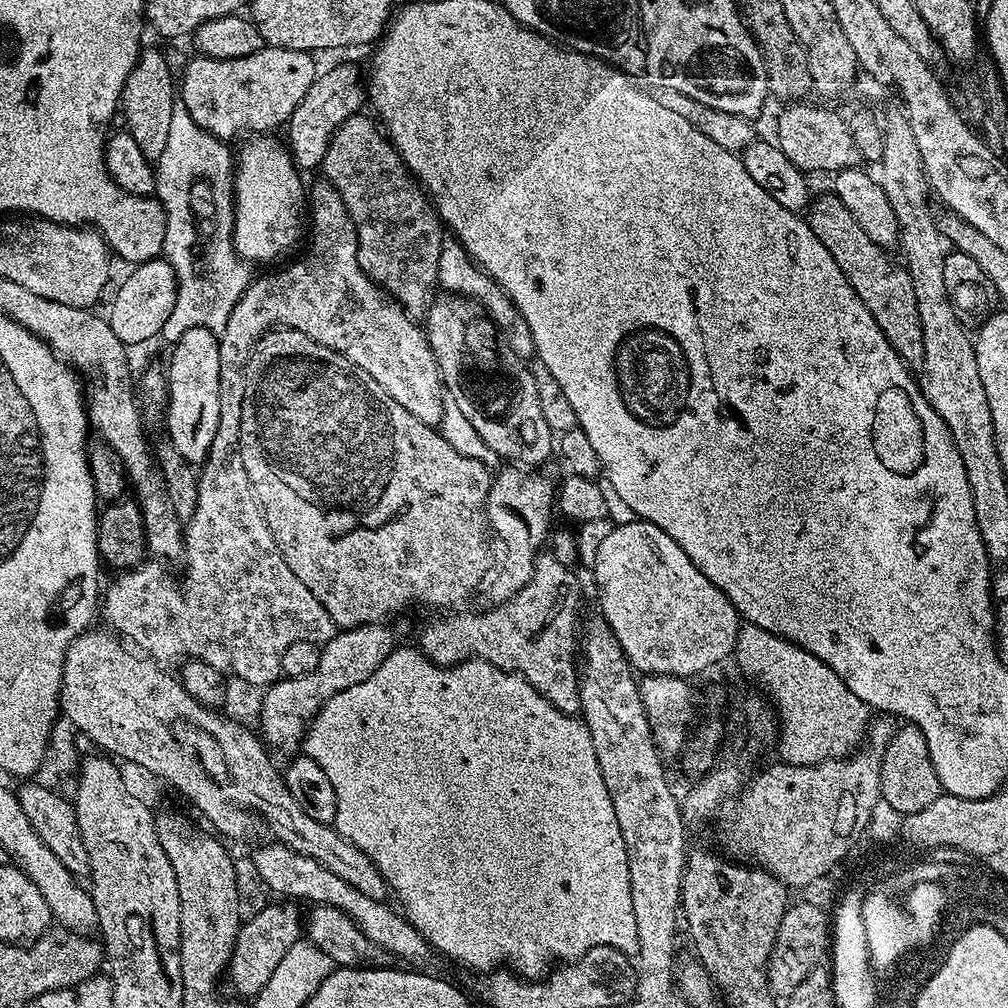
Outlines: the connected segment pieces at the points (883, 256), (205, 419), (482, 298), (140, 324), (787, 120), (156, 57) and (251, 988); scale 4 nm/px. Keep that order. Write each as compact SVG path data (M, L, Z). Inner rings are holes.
M835 194L828 196L817 195L809 203L806 209L806 219L810 230L830 250L834 262L846 274L850 286L862 298L866 310L874 314L874 322L878 322L878 330L886 334L886 338L894 346L894 350L904 359L904 363L909 366L920 366L923 362L923 338L922 324L919 322L918 304L915 301L914 285L907 267L895 264L891 260L889 249L878 246L858 226L858 221L854 219L854 214L842 206L842 202Z
M191 328L182 334L180 340L171 345L172 357L168 360L166 375L168 377L168 436L172 450L178 451L193 466L203 465L208 457L210 442L218 430L218 346L217 333L208 328Z
M446 234L442 238L442 250L438 258L438 274L437 281L441 285L445 284L445 289L451 290L453 293L461 296L466 296L470 300L475 300L477 305L483 308L486 316L489 316L495 327L508 339L508 344L517 352L517 357L528 358L524 356L532 356L536 351L534 346L534 338L530 334L530 326L526 324L519 309L516 308L516 303L508 296L506 290L499 284L498 281L492 279L483 268L477 266L470 259L467 250L456 239L455 235Z
M162 256L137 264L131 271L114 296L107 321L118 340L134 348L163 331L177 302L177 276L173 266Z
M792 102L780 116L776 124L775 143L779 144L782 154L801 168L805 174L812 172L829 172L835 174L847 168L857 167L862 157L855 145L848 120L836 112L827 112L816 104L809 102Z
M145 47L138 59L120 95L120 114L124 116L125 129L141 147L142 154L153 162L160 160L170 136L171 115L176 103L176 80L167 57L154 48Z
M276 902L268 904L261 912L256 912L252 917L245 919L240 925L240 933L232 951L232 961L228 963L226 980L232 983L232 988L237 997L254 998L270 982L270 974L278 967L278 962L286 958L286 950L290 946L301 943L302 940L302 912L295 903Z

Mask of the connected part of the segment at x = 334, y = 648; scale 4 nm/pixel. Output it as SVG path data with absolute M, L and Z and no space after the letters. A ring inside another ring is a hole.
M381 622L337 631L336 636L330 638L320 648L318 666L314 666L310 674L281 678L263 689L258 732L273 753L299 753L306 731L306 722L310 722L318 715L320 707L344 688L354 686L358 682L366 682L366 678L370 678L370 674L378 670L382 661L398 646L398 640L387 628L388 626L387 623Z

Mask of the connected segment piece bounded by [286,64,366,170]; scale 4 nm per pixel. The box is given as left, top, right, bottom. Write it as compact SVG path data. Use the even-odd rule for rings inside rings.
M336 64L317 75L316 81L306 90L306 98L298 102L294 114L286 125L286 147L292 153L292 163L301 170L319 169L332 136L346 118L357 115L366 104L366 84L360 81L360 72L352 64Z

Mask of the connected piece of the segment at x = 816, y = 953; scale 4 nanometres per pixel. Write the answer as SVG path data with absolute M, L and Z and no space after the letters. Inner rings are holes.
M789 903L788 909L782 914L782 922L776 931L768 959L768 985L773 996L786 998L794 994L794 986L800 985L810 970L825 963L832 946L832 927L829 913L824 913L818 905Z

